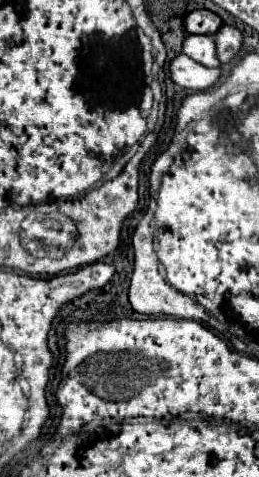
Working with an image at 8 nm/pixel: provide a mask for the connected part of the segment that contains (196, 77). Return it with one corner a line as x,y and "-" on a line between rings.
180,53
174,57
170,63
170,75
172,81
184,89
194,89
194,91
204,91
210,89
222,75
222,69
208,69
196,61
192,61
188,55

